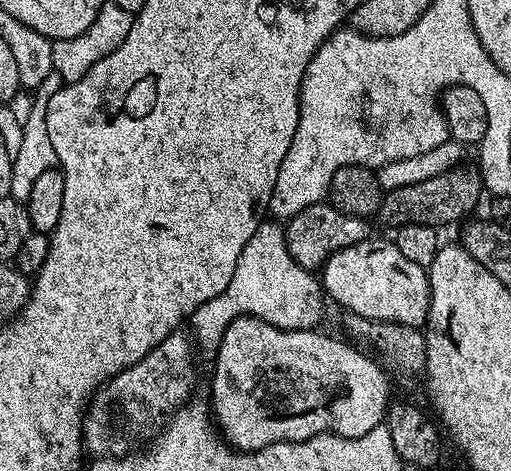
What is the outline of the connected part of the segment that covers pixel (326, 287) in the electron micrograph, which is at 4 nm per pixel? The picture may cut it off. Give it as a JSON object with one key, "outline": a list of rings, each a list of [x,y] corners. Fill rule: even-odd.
{"outline":[[[392,239],[359,241],[356,245],[340,249],[334,255],[330,255],[330,259],[322,266],[322,288],[331,300],[333,297],[341,305],[341,310],[357,313],[366,319],[378,319],[417,327],[423,326],[428,320],[428,304],[432,288],[428,286],[425,266],[410,263],[410,259],[406,259],[406,255],[398,251],[395,240]]]}

